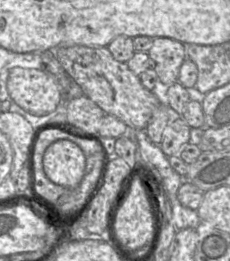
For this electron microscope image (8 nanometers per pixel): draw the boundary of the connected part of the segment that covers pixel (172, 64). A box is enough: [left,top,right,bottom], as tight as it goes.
[147,37,187,86]

